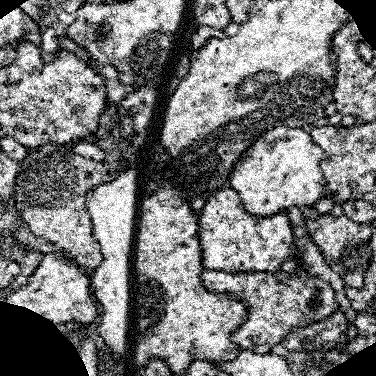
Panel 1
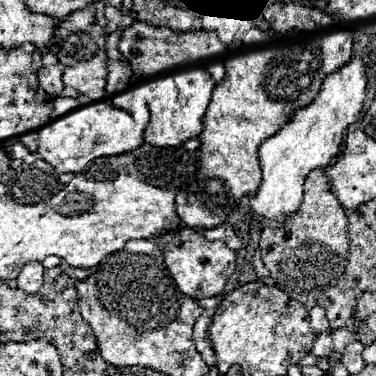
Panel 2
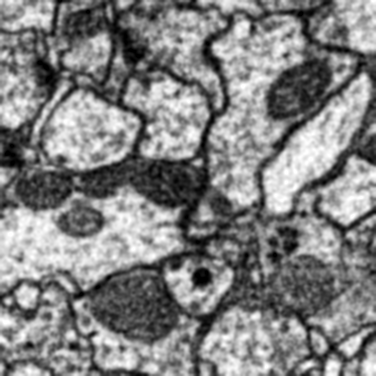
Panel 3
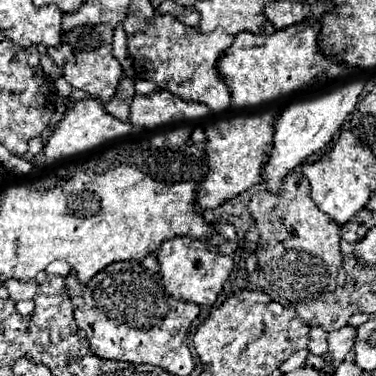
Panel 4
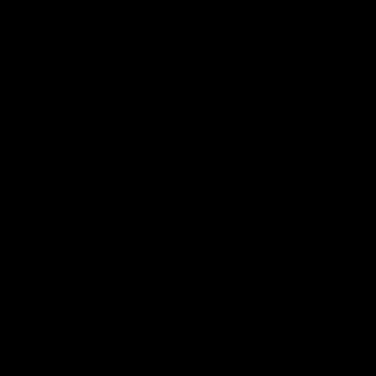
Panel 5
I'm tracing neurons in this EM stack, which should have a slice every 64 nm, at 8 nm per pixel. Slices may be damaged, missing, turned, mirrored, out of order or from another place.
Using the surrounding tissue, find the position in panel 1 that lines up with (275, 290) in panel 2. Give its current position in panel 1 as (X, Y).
(63, 141)

